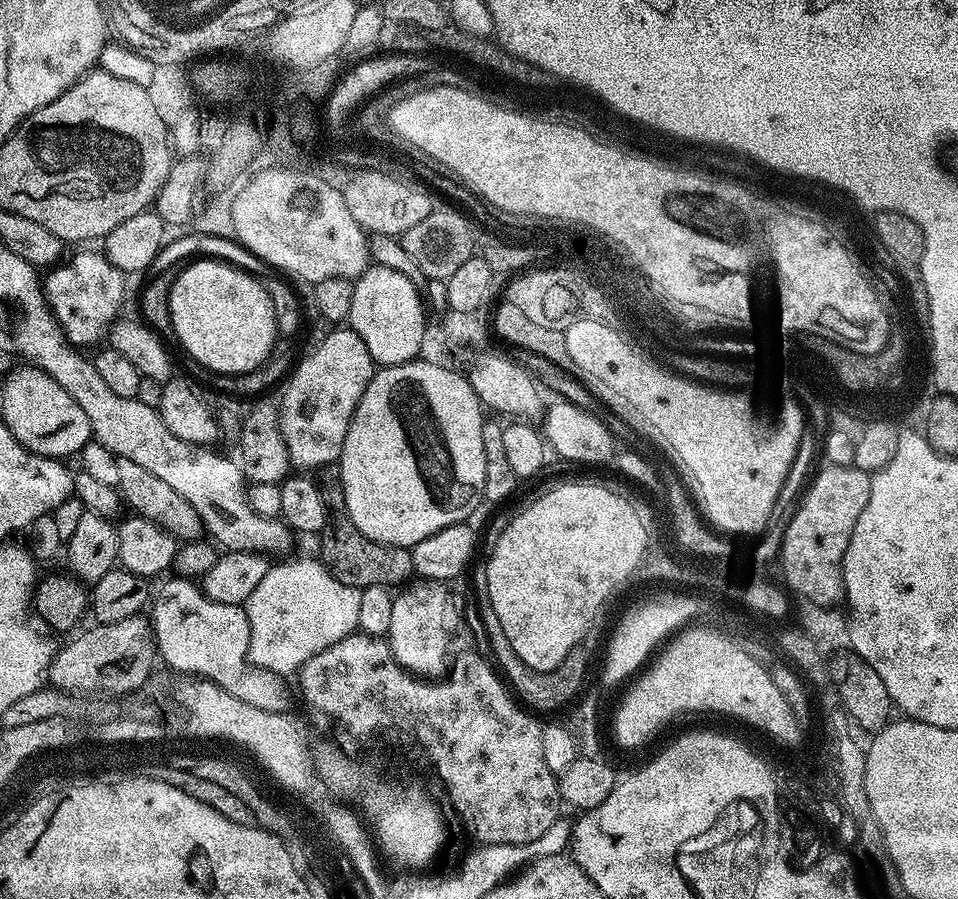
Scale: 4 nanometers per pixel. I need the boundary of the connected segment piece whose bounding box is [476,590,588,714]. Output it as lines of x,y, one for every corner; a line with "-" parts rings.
480,590
480,593
477,594
476,612
480,615
480,624
484,627
484,636
488,639
489,646
492,647
493,657
491,656
491,659
498,665
503,679
510,685
511,691
518,697
519,703
525,709
536,714
556,712
559,708
567,709
578,692
577,684
580,683
580,675
583,672
588,649
570,650
570,654
566,654
563,662
552,672
539,672
523,664
514,654
510,642
506,642
506,633
502,630
502,622
498,622
498,614
494,614
494,606
490,606
487,591

